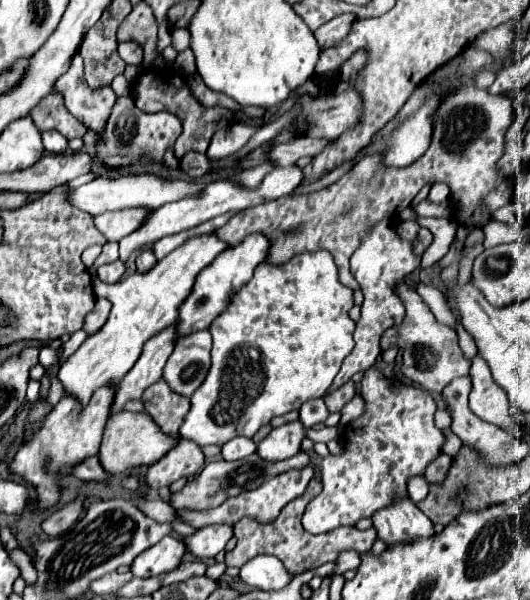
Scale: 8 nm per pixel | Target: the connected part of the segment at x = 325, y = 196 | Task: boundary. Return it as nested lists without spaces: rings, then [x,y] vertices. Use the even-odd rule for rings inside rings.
[[[474,85],[462,87],[446,97],[436,111],[430,149],[416,163],[402,169],[384,169],[380,165],[380,155],[366,157],[334,185],[316,191],[314,195],[286,195],[250,207],[232,217],[216,233],[228,245],[240,243],[250,233],[270,237],[270,253],[266,261],[272,263],[284,263],[304,251],[326,249],[336,261],[340,281],[356,291],[360,287],[354,281],[348,263],[360,245],[360,237],[366,235],[366,229],[372,227],[374,221],[410,207],[412,199],[426,183],[442,181],[450,187],[450,201],[455,207],[453,219],[458,223],[480,225],[486,219],[488,209],[480,203],[480,199],[502,179],[494,171],[494,165],[504,153],[504,133],[510,125],[512,101],[508,97],[492,97],[488,91],[480,91]]]

